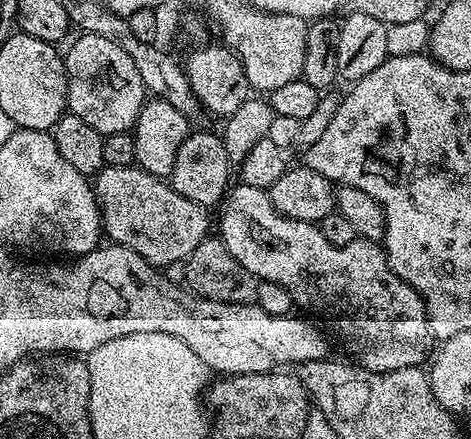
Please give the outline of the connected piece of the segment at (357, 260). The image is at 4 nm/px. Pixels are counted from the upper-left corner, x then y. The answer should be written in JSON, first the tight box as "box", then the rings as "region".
{"box":[218,185,432,373],"region":[[[231,185],[221,210],[222,219],[218,226],[222,229],[220,237],[228,252],[232,252],[232,256],[236,256],[236,260],[240,260],[240,264],[244,264],[244,268],[248,268],[248,272],[252,272],[261,281],[278,282],[294,297],[295,307],[303,306],[311,310],[306,312],[315,319],[323,318],[331,322],[343,348],[351,354],[349,357],[357,365],[368,372],[388,373],[396,372],[397,369],[421,367],[431,357],[432,339],[426,301],[408,283],[400,280],[396,272],[392,272],[386,251],[379,243],[357,237],[352,244],[328,244],[315,223],[286,218],[276,212],[267,191],[251,186]]]}

